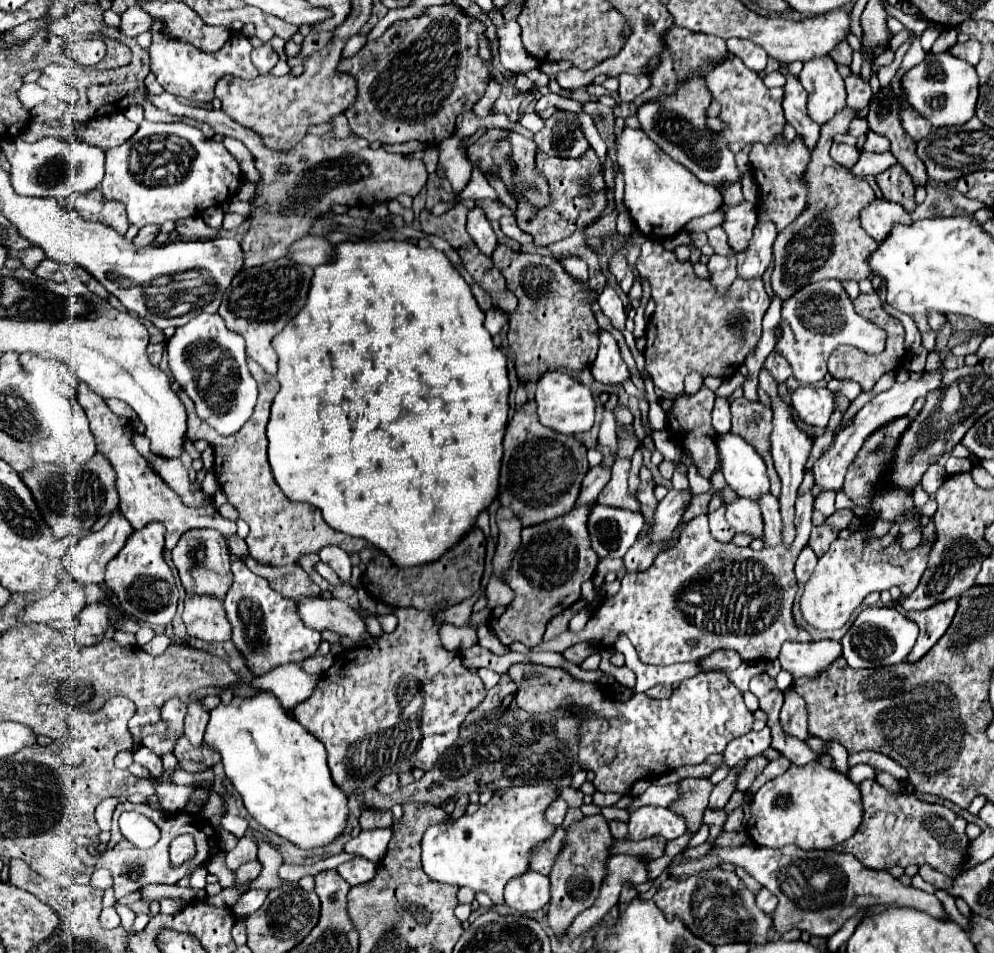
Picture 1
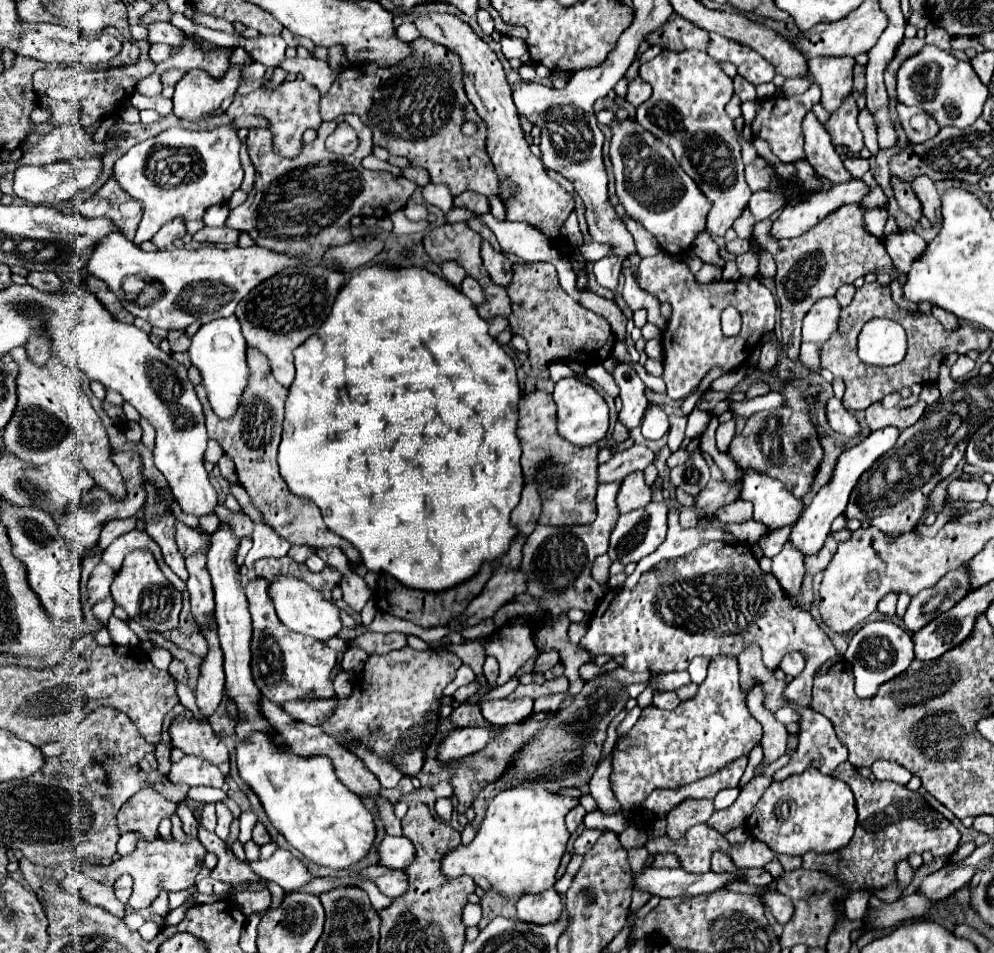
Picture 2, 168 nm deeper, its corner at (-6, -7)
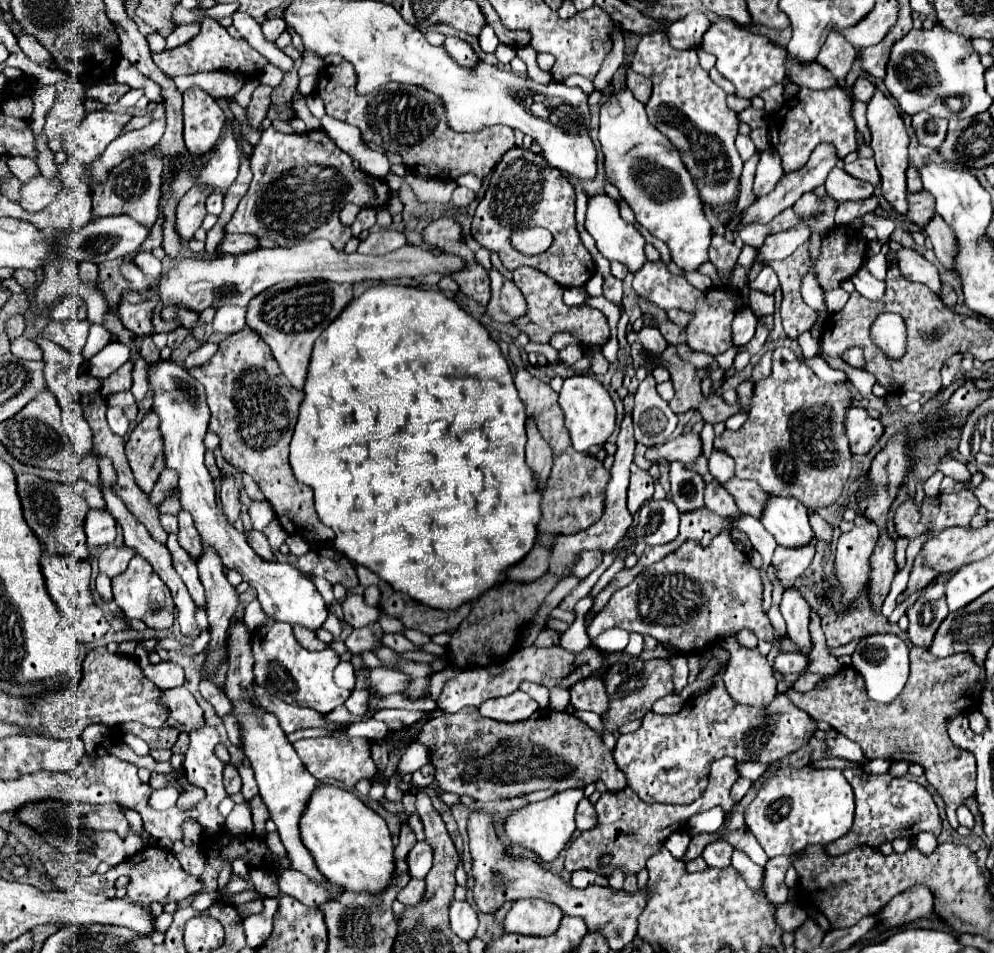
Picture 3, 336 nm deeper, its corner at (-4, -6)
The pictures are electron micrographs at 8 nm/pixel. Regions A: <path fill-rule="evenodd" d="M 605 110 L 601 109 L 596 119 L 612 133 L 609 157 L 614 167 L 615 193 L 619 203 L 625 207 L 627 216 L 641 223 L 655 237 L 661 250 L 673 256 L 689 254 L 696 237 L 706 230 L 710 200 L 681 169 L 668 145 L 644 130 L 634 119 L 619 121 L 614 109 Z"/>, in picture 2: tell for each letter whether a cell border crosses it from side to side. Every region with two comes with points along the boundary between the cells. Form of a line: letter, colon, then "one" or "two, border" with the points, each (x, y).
A: one

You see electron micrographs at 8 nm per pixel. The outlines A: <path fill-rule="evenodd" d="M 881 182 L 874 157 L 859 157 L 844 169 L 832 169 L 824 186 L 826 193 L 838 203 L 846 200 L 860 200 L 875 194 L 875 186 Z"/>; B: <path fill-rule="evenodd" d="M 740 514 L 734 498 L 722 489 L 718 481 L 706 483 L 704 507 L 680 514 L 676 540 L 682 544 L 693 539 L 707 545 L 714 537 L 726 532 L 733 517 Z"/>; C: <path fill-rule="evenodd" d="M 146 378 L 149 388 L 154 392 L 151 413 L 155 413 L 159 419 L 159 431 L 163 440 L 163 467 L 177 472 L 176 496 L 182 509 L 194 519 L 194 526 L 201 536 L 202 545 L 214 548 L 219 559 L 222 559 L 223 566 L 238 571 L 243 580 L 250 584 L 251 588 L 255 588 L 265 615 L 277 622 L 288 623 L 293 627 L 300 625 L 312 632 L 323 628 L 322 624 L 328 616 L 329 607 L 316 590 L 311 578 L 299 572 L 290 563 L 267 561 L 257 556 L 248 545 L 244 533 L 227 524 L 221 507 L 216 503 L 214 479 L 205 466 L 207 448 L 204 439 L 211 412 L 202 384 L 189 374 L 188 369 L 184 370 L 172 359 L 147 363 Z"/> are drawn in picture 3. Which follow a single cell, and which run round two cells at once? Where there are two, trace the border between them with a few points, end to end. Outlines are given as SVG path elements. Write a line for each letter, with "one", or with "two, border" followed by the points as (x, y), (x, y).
A: two, border (843, 170), (858, 178), (873, 185)
B: two, border (704, 508), (721, 517), (732, 517)
C: one

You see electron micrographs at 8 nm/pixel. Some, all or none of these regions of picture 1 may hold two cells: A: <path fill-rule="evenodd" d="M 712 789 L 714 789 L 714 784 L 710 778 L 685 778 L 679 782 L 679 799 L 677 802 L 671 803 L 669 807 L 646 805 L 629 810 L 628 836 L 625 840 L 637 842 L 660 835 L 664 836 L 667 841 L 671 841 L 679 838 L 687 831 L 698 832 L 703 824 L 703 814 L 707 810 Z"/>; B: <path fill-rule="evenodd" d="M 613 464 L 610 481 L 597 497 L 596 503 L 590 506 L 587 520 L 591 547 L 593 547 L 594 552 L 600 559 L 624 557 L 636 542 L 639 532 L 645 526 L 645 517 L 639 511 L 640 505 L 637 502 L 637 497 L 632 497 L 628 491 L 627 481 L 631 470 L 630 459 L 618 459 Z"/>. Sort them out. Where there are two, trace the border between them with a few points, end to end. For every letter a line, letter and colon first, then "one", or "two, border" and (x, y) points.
A: two, border (668, 808), (685, 820), (687, 830)
B: two, border (596, 503), (617, 507), (638, 511)

